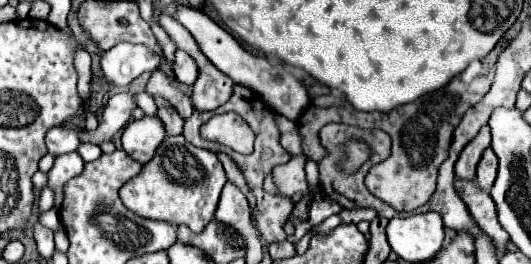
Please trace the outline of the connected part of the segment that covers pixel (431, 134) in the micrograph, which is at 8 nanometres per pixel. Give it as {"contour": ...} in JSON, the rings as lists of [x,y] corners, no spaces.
{"contour":[[[455,76],[447,86],[441,90],[429,92],[421,96],[415,102],[403,104],[391,112],[359,112],[355,110],[347,100],[341,106],[331,106],[331,108],[317,108],[309,106],[301,118],[299,118],[299,132],[303,136],[303,150],[315,150],[321,148],[319,144],[319,130],[329,124],[329,122],[343,122],[343,124],[353,124],[359,128],[381,128],[387,132],[393,140],[393,150],[389,160],[373,166],[367,174],[367,188],[373,196],[381,198],[383,202],[391,204],[395,210],[405,210],[411,212],[419,206],[423,206],[431,194],[435,192],[435,180],[437,180],[437,170],[447,158],[447,150],[453,138],[453,130],[461,122],[463,114],[483,96],[489,92],[493,78],[479,76],[471,84],[465,84],[459,76]]]}

